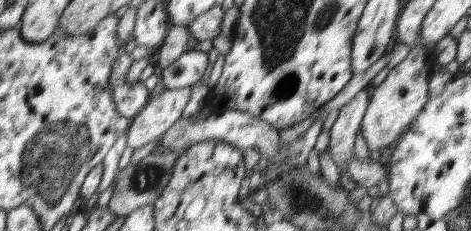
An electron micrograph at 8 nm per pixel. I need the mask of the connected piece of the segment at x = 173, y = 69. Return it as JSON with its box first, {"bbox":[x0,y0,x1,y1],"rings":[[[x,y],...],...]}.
{"bbox":[160,49,208,90],"rings":[[[188,49],[174,63],[164,69],[160,88],[165,90],[192,88],[202,80],[206,69],[208,69],[208,63],[208,53]]]}

